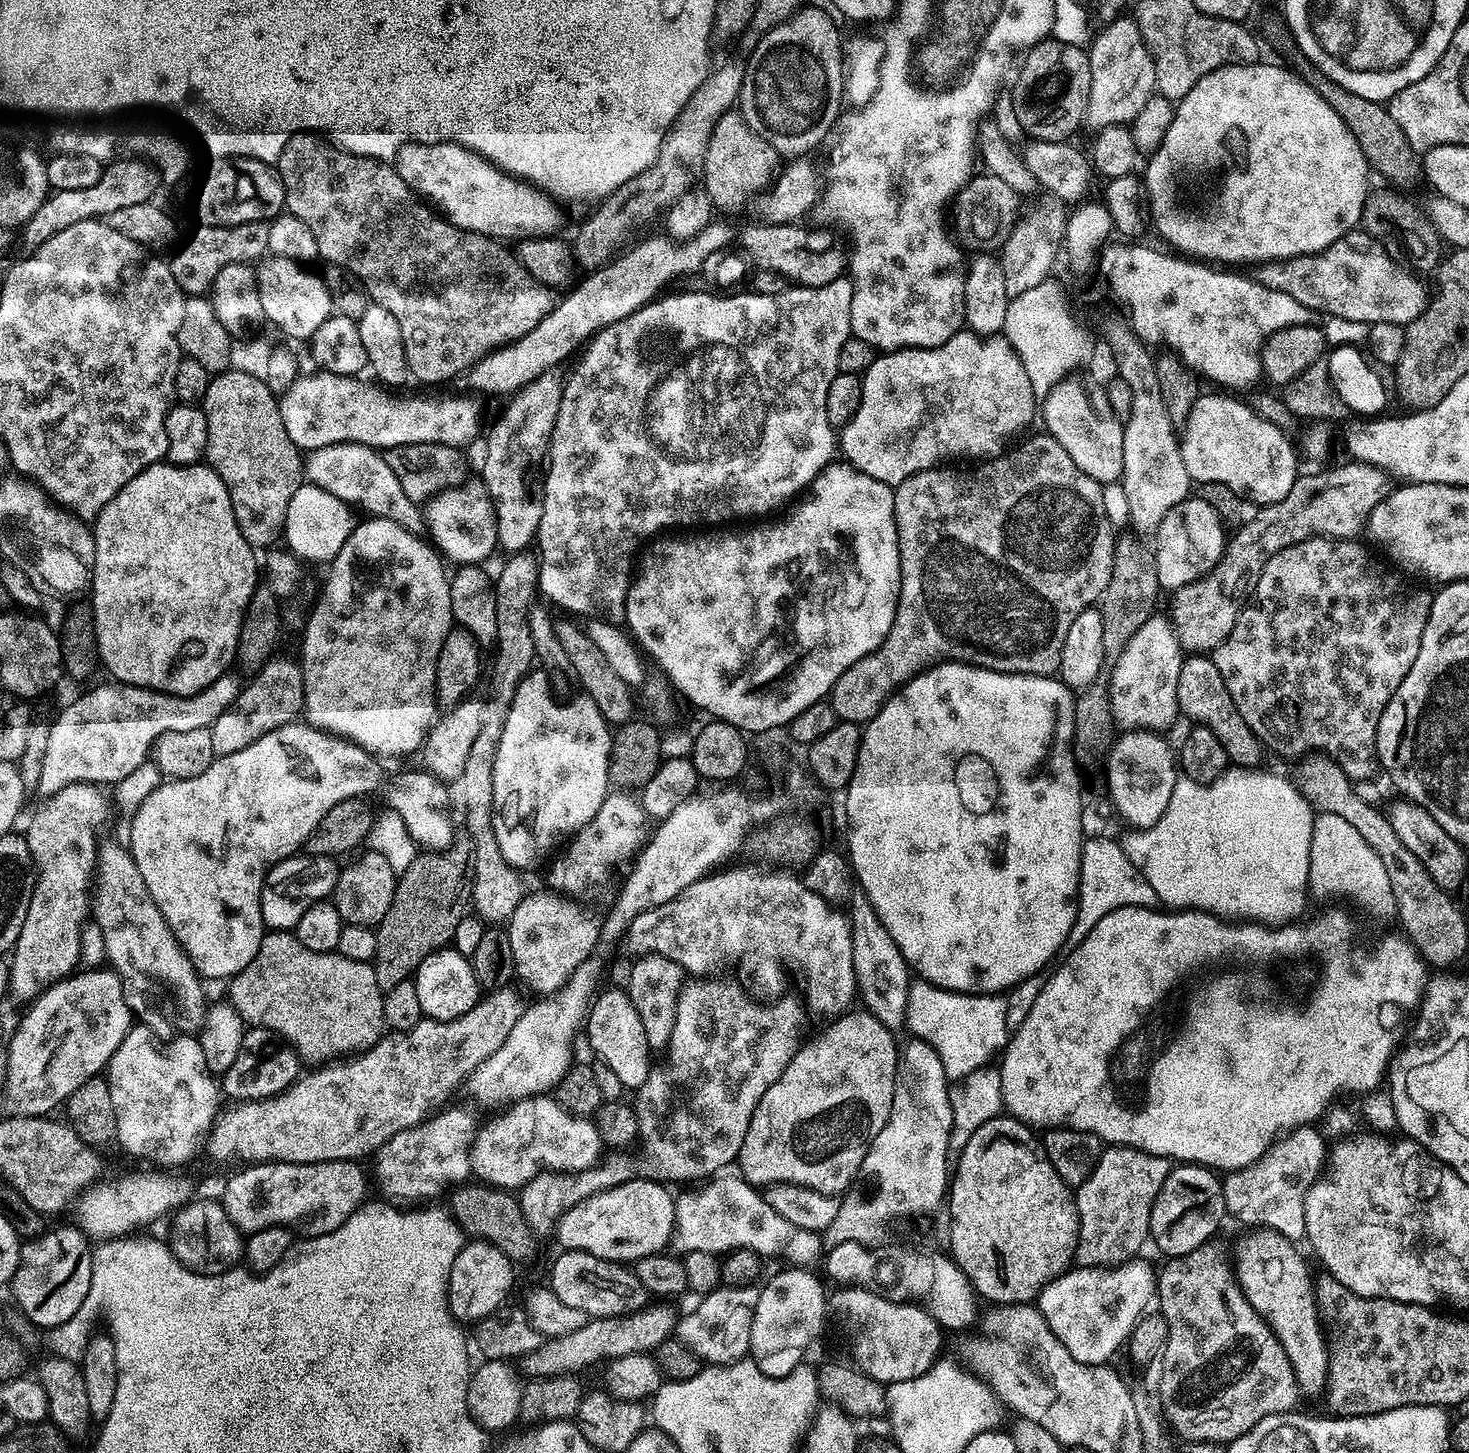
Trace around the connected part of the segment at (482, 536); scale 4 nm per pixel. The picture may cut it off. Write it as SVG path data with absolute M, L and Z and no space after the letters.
M465 482L460 485L458 488L447 488L445 492L440 492L436 496L432 497L431 500L427 501L426 507L423 509L422 515L426 521L426 532L430 537L431 543L435 545L438 549L441 557L445 561L451 562L453 560L453 565L463 566L466 564L479 564L483 565L485 563L484 559L487 558L488 555L491 554L492 551L497 551L498 545L496 543L496 539L498 538L498 530L496 529L496 511L494 510L494 506L492 505L492 499L488 496L488 491L484 487L483 483L476 482L476 484L472 484L473 482Z

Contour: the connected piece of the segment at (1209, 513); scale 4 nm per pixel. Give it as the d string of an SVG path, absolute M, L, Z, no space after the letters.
M1196 494L1189 495L1188 499L1178 502L1178 506L1174 506L1174 510L1170 510L1170 514L1166 514L1166 518L1162 518L1160 525L1154 530L1155 536L1156 548L1154 547L1154 555L1157 578L1161 589L1164 590L1167 590L1167 588L1175 590L1202 578L1220 561L1226 543L1226 529L1220 523L1218 514L1214 514L1213 508L1206 502L1202 502L1199 495Z

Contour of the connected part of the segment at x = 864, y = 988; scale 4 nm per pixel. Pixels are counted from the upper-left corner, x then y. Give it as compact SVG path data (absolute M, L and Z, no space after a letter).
M859 890L853 891L846 915L852 935L852 961L859 1003L864 1003L861 1005L866 1011L892 1033L903 1033L906 1028L904 1018L910 983L908 963L902 958L898 946L894 946L894 938L886 934L886 926L882 926L867 894Z

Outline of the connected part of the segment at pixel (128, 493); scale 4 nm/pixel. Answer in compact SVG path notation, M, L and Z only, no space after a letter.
M167 462L151 464L146 470L142 470L142 474L130 478L130 482L126 482L126 486L122 486L122 490L118 490L118 494L114 494L114 498L110 498L110 502L106 502L104 509L96 515L94 527L92 528L92 537L94 538L94 566L92 567L92 582L90 585L90 593L92 592L90 605L92 607L93 626L96 631L96 656L98 657L99 663L104 663L104 668L112 675L109 677L113 681L122 684L132 684L136 688L150 688L154 692L167 692L169 696L193 696L209 688L219 676L225 675L231 669L228 667L233 667L236 658L238 638L242 630L242 622L244 621L244 611L248 608L252 596L258 589L258 556L248 545L246 538L242 538L242 530L238 530L238 522L234 518L234 506L230 502L230 494L226 490L222 478L218 478L218 474L213 468L208 467L207 463L204 462L199 464L169 464Z

